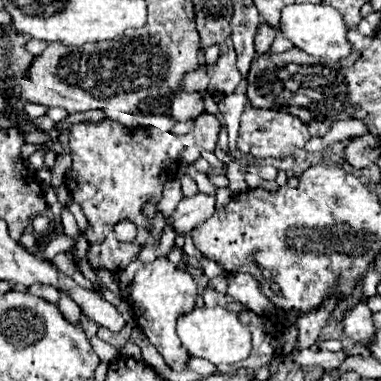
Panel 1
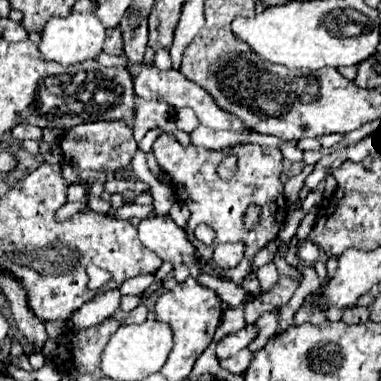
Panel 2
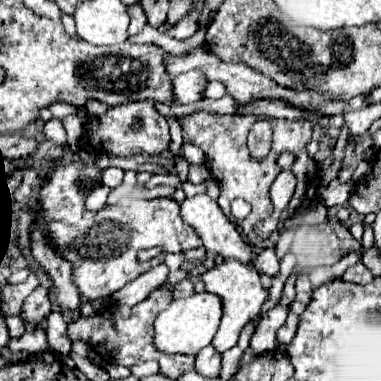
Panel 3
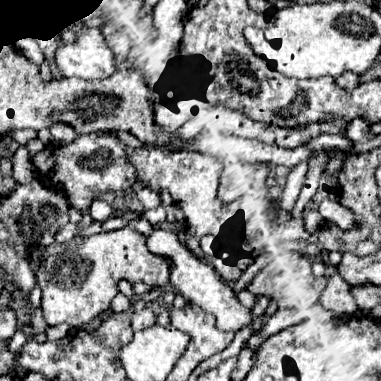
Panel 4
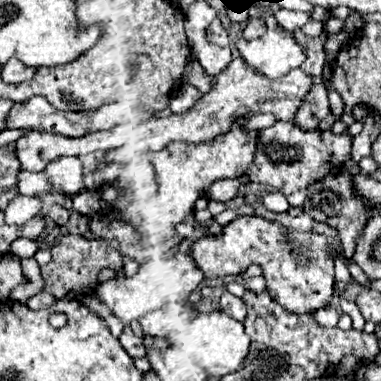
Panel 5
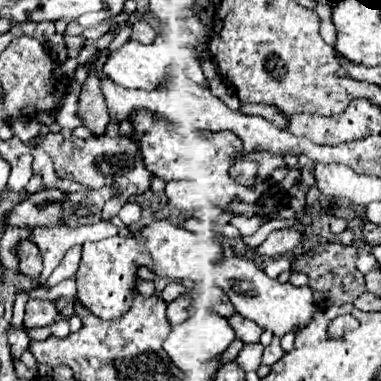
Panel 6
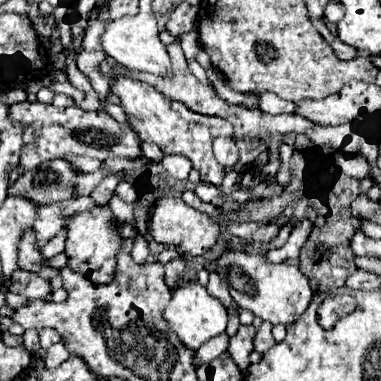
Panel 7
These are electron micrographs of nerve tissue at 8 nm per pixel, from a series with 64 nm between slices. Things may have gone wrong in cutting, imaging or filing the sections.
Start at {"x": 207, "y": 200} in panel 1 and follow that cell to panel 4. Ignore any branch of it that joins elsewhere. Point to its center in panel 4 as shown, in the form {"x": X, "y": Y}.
{"x": 198, "y": 282}

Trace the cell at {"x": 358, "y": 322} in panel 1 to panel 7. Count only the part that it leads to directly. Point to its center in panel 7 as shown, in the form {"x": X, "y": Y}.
{"x": 25, "y": 283}

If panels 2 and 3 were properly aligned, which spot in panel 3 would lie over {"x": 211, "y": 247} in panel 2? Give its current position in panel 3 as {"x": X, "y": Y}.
{"x": 243, "y": 223}

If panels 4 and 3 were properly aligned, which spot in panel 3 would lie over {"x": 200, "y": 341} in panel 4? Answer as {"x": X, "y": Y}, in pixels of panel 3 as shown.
{"x": 243, "y": 303}

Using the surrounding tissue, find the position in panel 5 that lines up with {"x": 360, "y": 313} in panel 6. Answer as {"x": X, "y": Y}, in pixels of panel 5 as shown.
{"x": 43, "y": 308}

